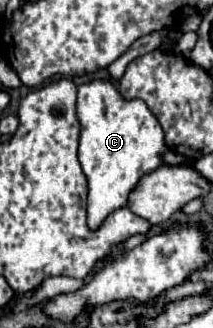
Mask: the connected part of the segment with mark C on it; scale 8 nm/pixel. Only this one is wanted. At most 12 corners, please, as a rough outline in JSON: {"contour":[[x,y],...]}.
{"contour":[[78,87],[78,159],[96,231],[168,147],[144,101]]}

